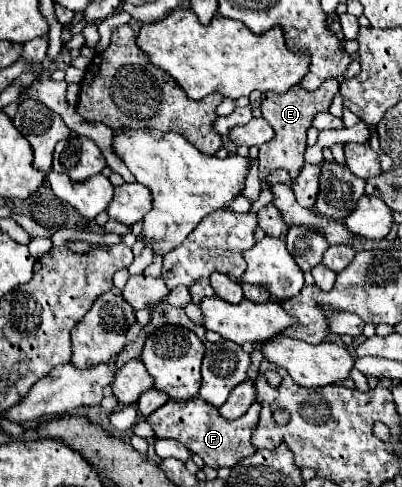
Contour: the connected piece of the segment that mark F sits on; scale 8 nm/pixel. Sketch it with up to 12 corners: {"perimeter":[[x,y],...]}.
{"perimeter":[[196,396],[168,400],[146,420],[208,466],[232,468],[256,452],[254,402],[238,420]]}

